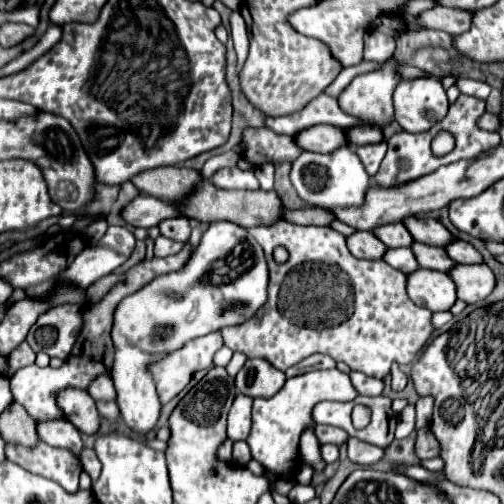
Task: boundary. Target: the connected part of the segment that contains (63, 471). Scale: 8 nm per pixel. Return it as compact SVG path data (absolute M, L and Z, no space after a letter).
M39 442L35 448L25 448L19 444L7 444L7 460L23 466L25 470L45 476L61 484L67 492L79 490L81 462L69 450L47 446Z

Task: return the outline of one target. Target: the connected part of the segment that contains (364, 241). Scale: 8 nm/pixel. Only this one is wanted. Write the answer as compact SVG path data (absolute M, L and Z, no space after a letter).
M355 232L347 238L347 246L355 258L381 260L389 250L373 232Z

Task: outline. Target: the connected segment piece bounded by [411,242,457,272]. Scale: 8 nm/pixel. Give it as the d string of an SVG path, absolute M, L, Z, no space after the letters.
M415 242L411 246L411 250L415 252L415 258L417 258L421 268L431 268L431 270L439 270L439 272L451 272L451 268L457 266L455 260L451 260L443 248L431 248L431 246Z

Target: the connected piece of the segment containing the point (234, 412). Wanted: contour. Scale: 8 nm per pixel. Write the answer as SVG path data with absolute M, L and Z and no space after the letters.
M237 394L231 410L229 410L229 426L227 426L227 438L237 442L237 440L247 440L251 432L251 404L253 400L249 396Z

